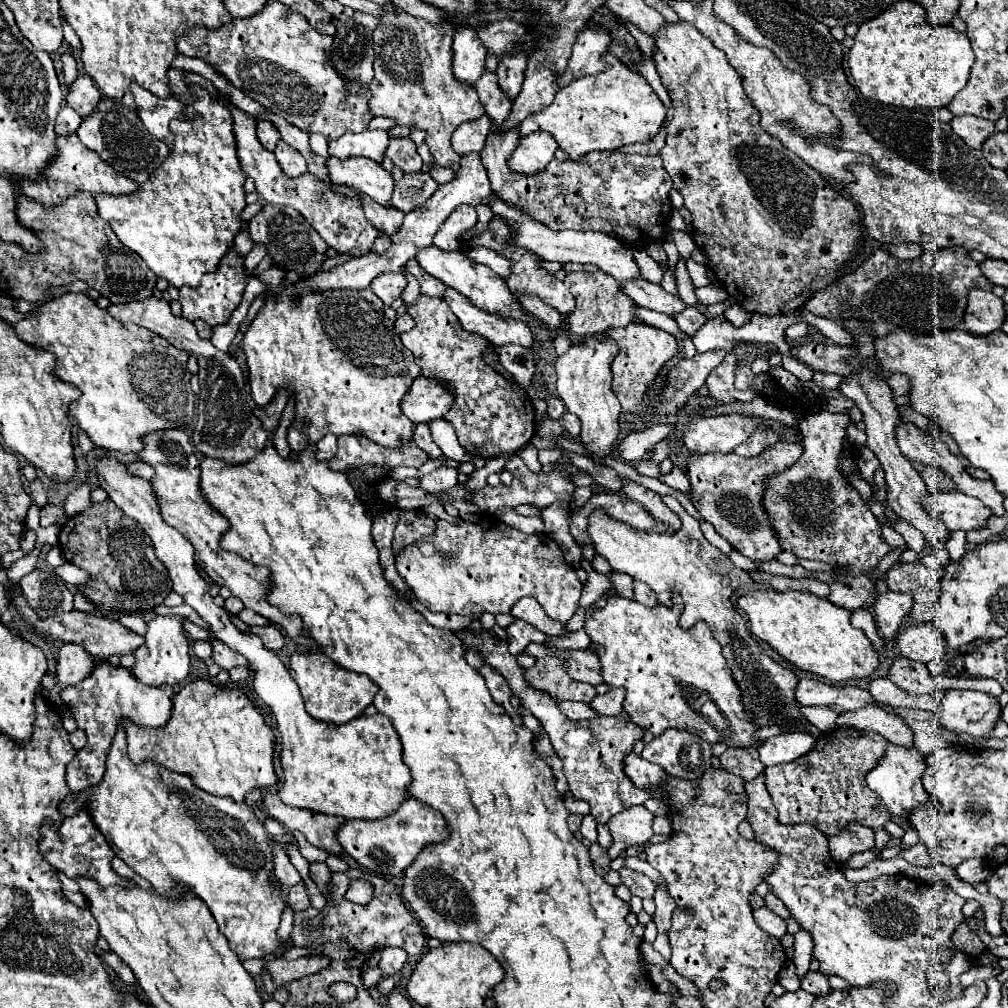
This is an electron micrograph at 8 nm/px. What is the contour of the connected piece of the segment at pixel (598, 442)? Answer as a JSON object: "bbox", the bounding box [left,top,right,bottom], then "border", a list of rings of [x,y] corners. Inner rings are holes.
{"bbox":[555,334,619,456],"border":[[[597,334],[585,336],[581,338],[581,344],[571,344],[571,348],[557,358],[555,368],[557,368],[557,396],[565,402],[565,408],[573,414],[579,416],[583,428],[581,428],[581,442],[585,444],[585,448],[589,452],[593,452],[595,456],[609,456],[609,452],[613,450],[613,446],[617,444],[617,434],[619,434],[619,400],[611,390],[611,362],[617,356],[619,346],[611,336],[603,336],[599,338]]]}

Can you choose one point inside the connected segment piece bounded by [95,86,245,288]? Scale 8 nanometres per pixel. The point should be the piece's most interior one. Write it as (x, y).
(181, 221)

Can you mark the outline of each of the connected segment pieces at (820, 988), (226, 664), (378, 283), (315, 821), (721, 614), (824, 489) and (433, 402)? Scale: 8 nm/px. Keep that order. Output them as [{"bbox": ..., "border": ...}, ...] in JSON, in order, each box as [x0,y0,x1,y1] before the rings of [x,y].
[{"bbox":[801,972,831,996],"border":[[[807,972],[801,980],[801,988],[813,996],[821,996],[821,994],[827,994],[831,988],[829,988],[829,982],[827,982],[827,976],[821,974],[821,972]]]},{"bbox":[209,632,247,670],"border":[[[209,632],[209,644],[213,648],[213,660],[217,666],[225,668],[225,670],[231,670],[233,666],[239,666],[239,664],[247,664],[247,660],[239,654],[235,654],[229,646],[225,646],[221,640],[217,640],[211,632]]]},{"bbox":[369,274,407,306],"border":[[[379,274],[369,286],[385,306],[391,306],[397,298],[401,298],[403,288],[407,286],[407,278],[403,274]]]},{"bbox":[263,792,345,854],"border":[[[267,792],[263,798],[263,808],[267,814],[275,820],[279,820],[287,830],[299,830],[305,834],[305,838],[319,846],[325,848],[331,854],[341,854],[341,846],[335,838],[335,830],[345,822],[341,816],[325,816],[321,812],[311,812],[305,808],[293,808],[281,802],[279,796]]]},{"bbox":[589,508,807,732],"border":[[[679,508],[677,514],[683,522],[683,536],[679,534],[673,538],[627,538],[627,526],[611,526],[611,520],[605,518],[603,512],[593,512],[593,516],[589,518],[589,536],[593,534],[595,552],[605,556],[613,570],[637,576],[639,580],[647,582],[663,604],[669,604],[671,588],[675,588],[675,592],[681,594],[685,604],[679,616],[679,624],[685,630],[691,630],[697,620],[709,624],[713,636],[723,646],[723,656],[741,690],[741,702],[745,706],[745,712],[753,716],[751,722],[755,726],[787,726],[789,722],[793,730],[787,732],[803,732],[803,728],[795,724],[795,720],[807,722],[807,718],[799,710],[801,704],[795,698],[799,676],[795,676],[793,670],[783,668],[779,662],[775,662],[761,650],[759,642],[751,636],[751,632],[747,632],[745,618],[733,608],[729,600],[733,590],[752,588],[753,580],[745,570],[737,568],[727,554],[723,554],[703,536],[695,518],[689,518],[683,508]]]},{"bbox":[763,412,891,612],"border":[[[833,412],[807,414],[801,418],[798,426],[804,436],[803,456],[791,468],[769,476],[763,506],[781,550],[795,554],[797,558],[819,560],[835,566],[833,570],[841,576],[827,582],[827,600],[853,612],[863,608],[875,596],[877,580],[871,572],[877,570],[879,560],[891,552],[891,546],[883,540],[881,524],[869,504],[851,482],[841,476],[841,444],[849,422],[847,414]]]},{"bbox":[401,376,453,424],"border":[[[417,376],[401,400],[401,412],[415,424],[433,422],[447,414],[453,404],[453,394],[445,384]]]}]

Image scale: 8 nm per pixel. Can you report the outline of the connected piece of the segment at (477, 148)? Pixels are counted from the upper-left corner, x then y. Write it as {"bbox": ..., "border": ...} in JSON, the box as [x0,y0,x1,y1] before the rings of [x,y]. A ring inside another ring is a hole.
{"bbox":[451,114,491,156],"border":[[[487,114],[477,118],[477,120],[461,124],[453,132],[453,138],[451,138],[453,150],[461,156],[465,156],[469,152],[481,152],[481,148],[485,146],[485,138],[487,138],[489,130],[491,130],[491,120]]]}

